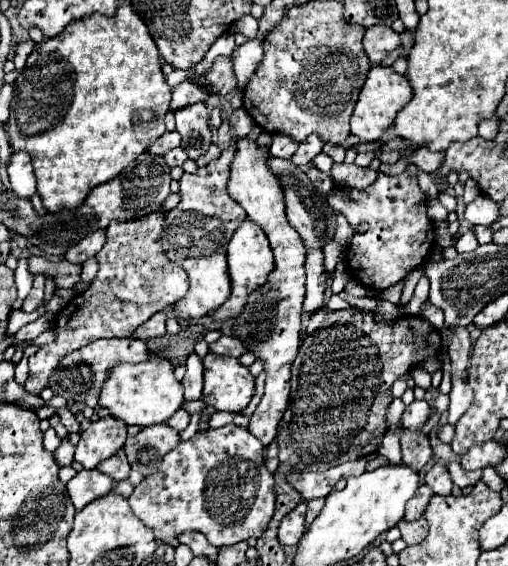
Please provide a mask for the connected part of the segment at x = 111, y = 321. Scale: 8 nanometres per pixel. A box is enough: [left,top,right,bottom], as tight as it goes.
[24,209,188,395]

